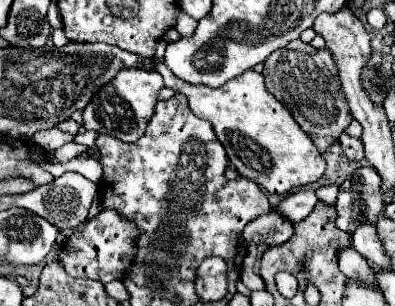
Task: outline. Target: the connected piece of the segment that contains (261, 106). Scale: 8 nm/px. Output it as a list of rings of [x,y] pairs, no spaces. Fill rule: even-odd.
[[[161,67],[165,87],[187,95],[189,109],[213,125],[217,139],[227,151],[229,161],[241,177],[255,179],[269,193],[285,195],[297,187],[317,181],[325,171],[325,159],[317,151],[309,135],[305,135],[293,115],[265,89],[265,77],[255,69],[227,81],[219,89],[207,85],[191,85]]]

